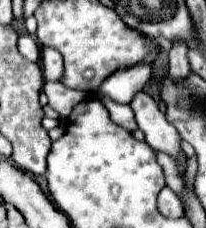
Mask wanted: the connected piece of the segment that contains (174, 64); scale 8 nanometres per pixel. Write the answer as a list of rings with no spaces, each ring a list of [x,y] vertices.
[[[176,41],[172,51],[170,51],[170,73],[168,77],[174,83],[184,81],[190,75],[190,65],[188,65],[188,47],[182,41]]]

